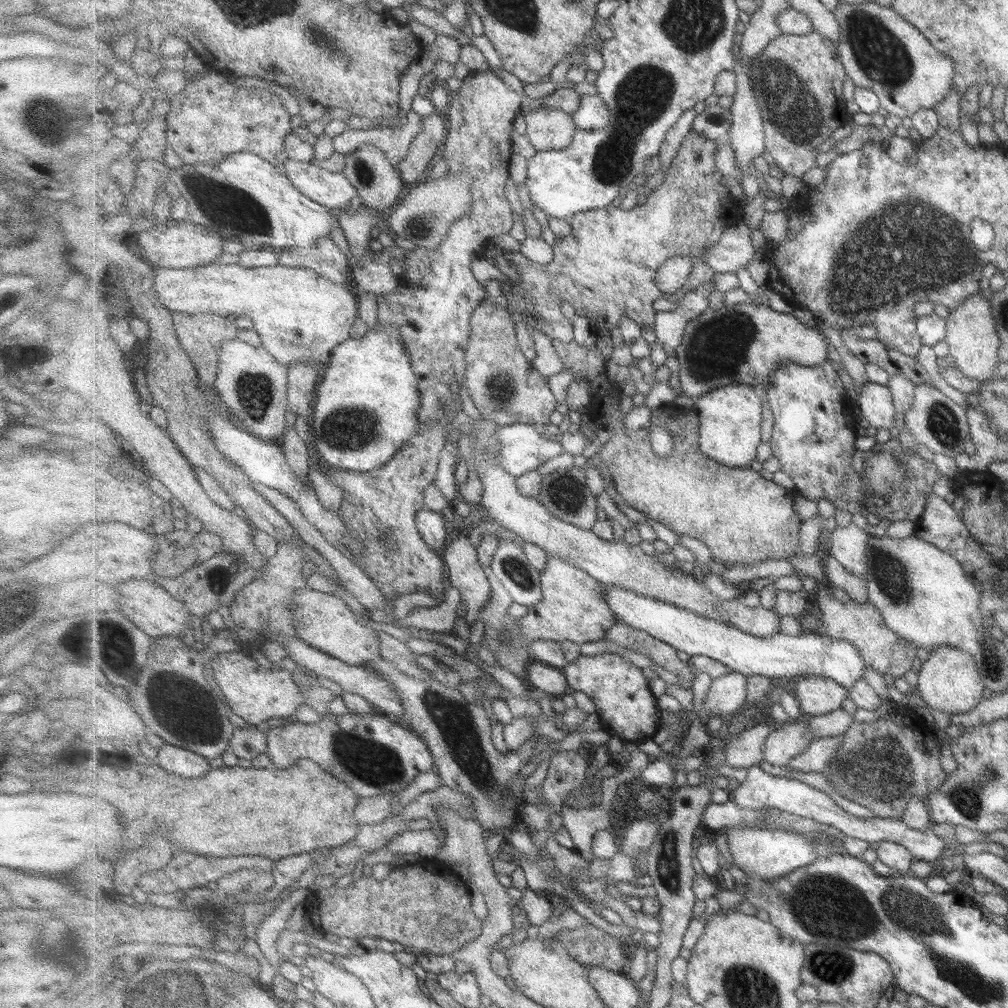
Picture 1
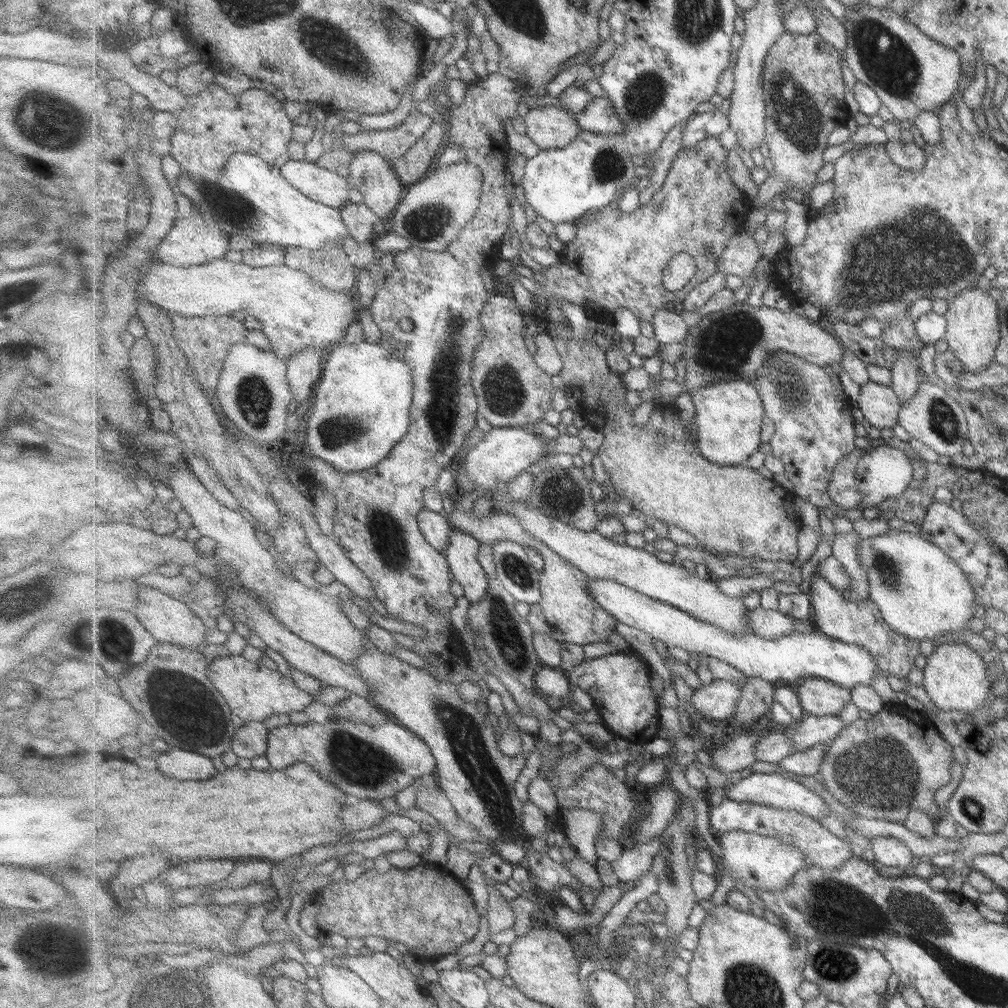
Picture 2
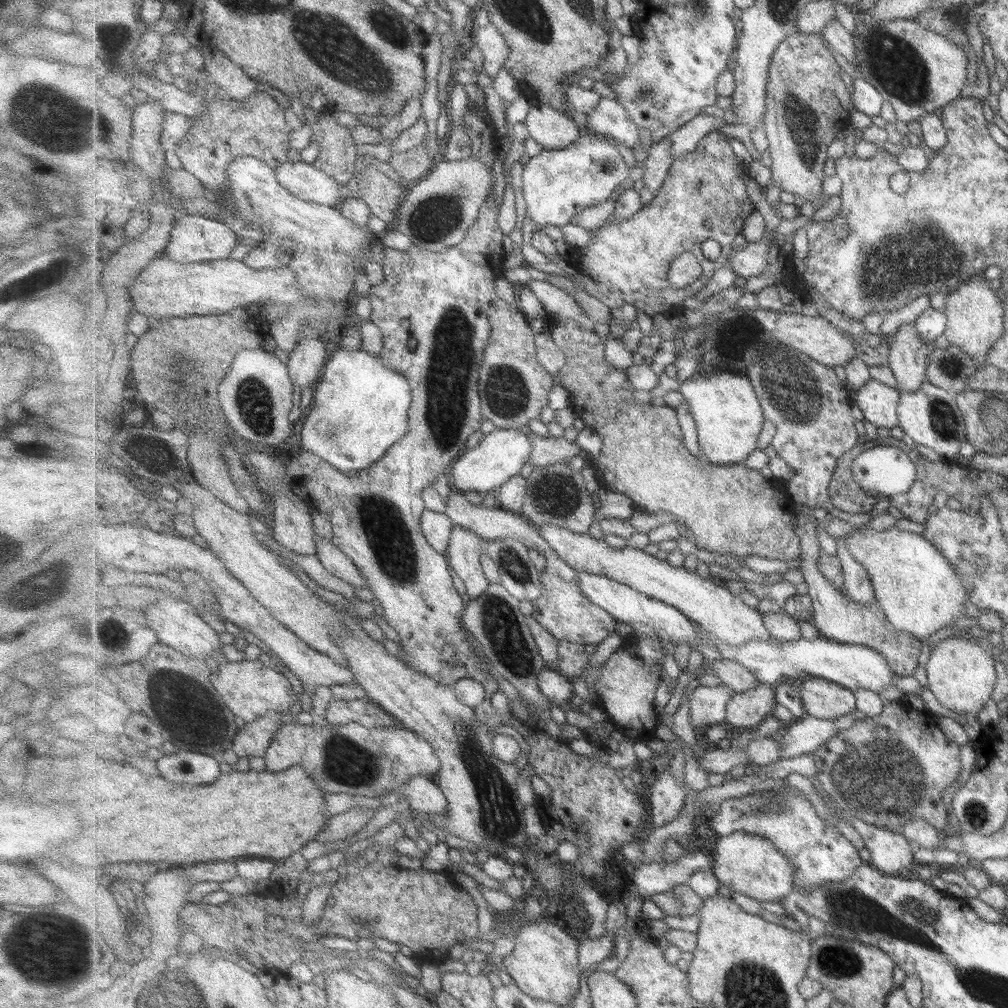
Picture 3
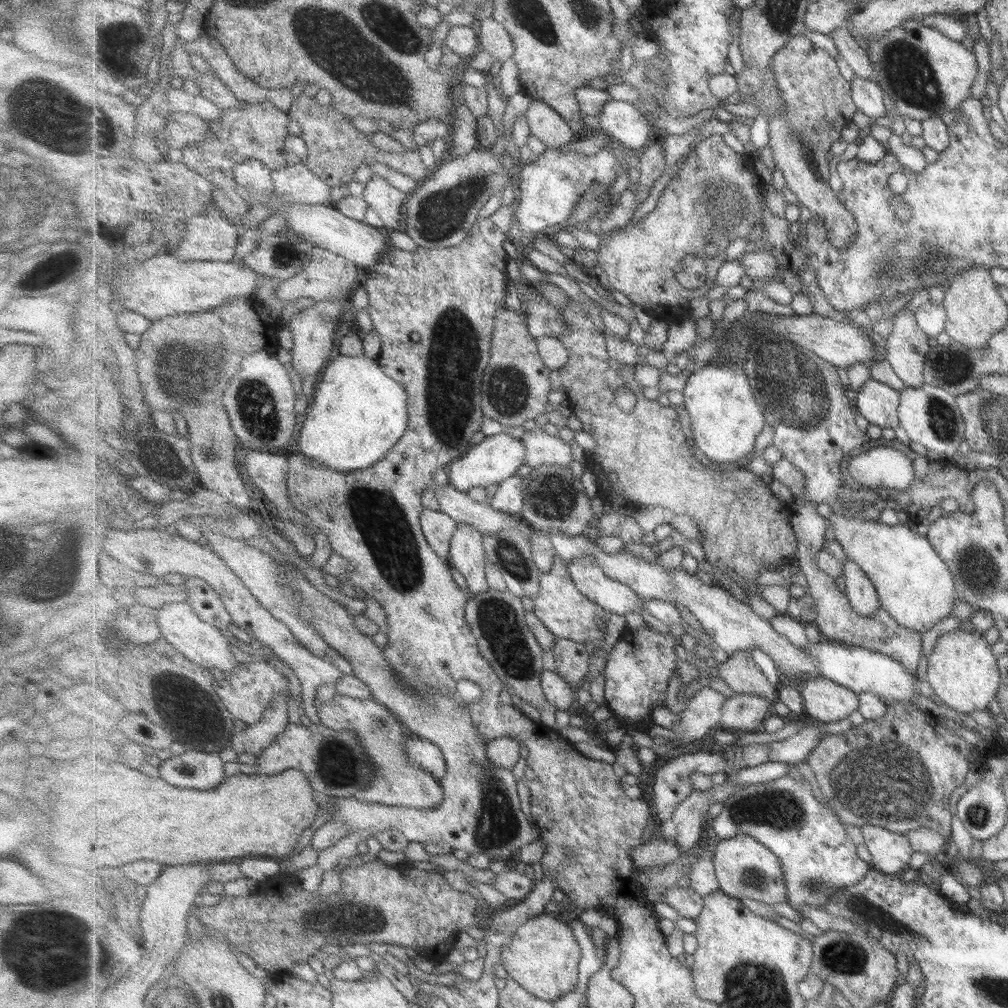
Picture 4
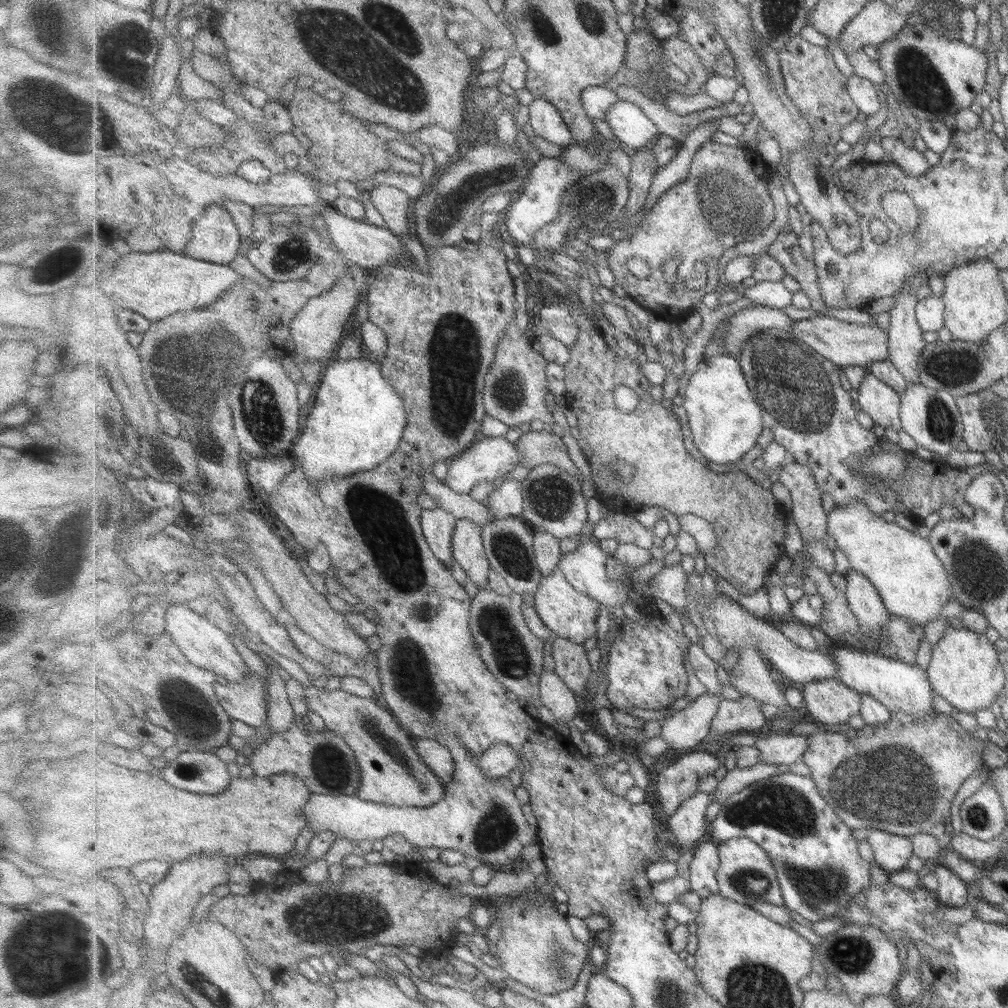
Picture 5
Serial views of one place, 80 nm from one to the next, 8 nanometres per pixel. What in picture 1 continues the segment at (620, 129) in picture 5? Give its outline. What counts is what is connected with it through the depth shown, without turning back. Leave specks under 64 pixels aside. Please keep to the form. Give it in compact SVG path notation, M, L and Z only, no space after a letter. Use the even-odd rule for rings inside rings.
M598 94L582 96L579 110L572 115L578 128L588 131L601 130L612 123L609 105Z

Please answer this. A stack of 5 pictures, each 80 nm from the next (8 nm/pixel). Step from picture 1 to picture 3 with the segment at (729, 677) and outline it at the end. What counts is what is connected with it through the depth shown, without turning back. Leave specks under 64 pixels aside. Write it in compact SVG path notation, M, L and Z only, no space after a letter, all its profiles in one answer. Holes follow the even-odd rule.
M725 684L713 688L699 686L689 698L690 724L699 735L713 724L719 725L726 720L727 708L731 698L735 698L735 691Z

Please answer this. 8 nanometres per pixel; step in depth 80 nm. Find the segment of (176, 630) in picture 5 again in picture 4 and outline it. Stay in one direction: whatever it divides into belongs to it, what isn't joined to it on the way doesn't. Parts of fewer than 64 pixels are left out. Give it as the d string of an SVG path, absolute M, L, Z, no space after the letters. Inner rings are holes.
M186 601L170 603L161 606L159 615L156 615L157 624L163 640L167 640L178 652L188 660L199 664L203 668L217 668L225 674L230 674L240 665L236 655L231 652L230 641L223 632L206 620L199 618L193 607Z

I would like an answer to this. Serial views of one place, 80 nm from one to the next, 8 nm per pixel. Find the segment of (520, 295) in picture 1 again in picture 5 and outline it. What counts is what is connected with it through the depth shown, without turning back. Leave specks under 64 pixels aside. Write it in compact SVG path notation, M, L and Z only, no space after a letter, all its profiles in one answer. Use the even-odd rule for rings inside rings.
M707 140L705 144L694 154L691 168L684 181L675 184L666 190L656 202L651 212L646 216L643 224L639 228L633 229L626 235L621 235L619 241L613 245L613 249L607 249L607 262L615 277L616 286L621 286L626 295L636 301L648 312L657 312L665 318L665 308L677 316L677 310L687 310L694 308L695 304L702 302L705 294L714 292L719 287L719 269L721 256L725 250L733 248L739 242L747 242L755 237L763 235L765 230L775 221L774 200L771 199L769 186L771 169L763 162L761 156L756 153L745 151L740 146L731 148L717 144L715 141ZM681 257L682 263L678 270L677 283L669 283L666 278L666 270L663 269L665 262ZM629 258L641 258L649 268L650 275L643 279L635 278L629 268L627 260ZM697 261L704 262L708 270L708 284L703 289L691 290L685 286L685 280L691 278L694 273L694 266Z

